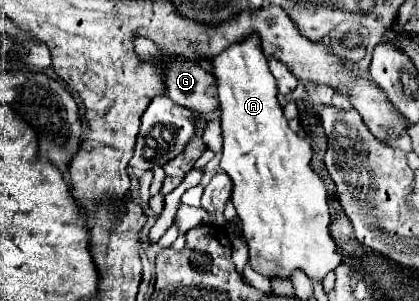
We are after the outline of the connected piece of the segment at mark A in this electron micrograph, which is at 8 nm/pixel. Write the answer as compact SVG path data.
M251 33L245 41L229 45L223 53L211 59L213 77L219 97L221 129L223 129L223 157L221 169L233 181L231 201L237 209L239 225L249 245L249 261L255 271L273 277L291 277L295 267L303 269L311 279L323 279L341 263L337 245L329 233L329 207L327 189L319 175L311 169L313 149L307 141L299 139L295 131L287 125L283 109L277 101L277 81L269 71L267 55L261 49L261 39Z

